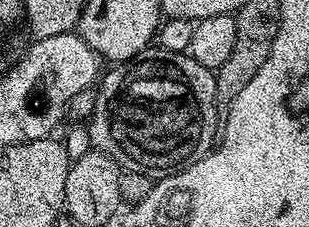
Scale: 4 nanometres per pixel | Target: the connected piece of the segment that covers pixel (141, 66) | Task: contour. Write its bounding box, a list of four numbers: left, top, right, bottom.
[88,47,220,175]

